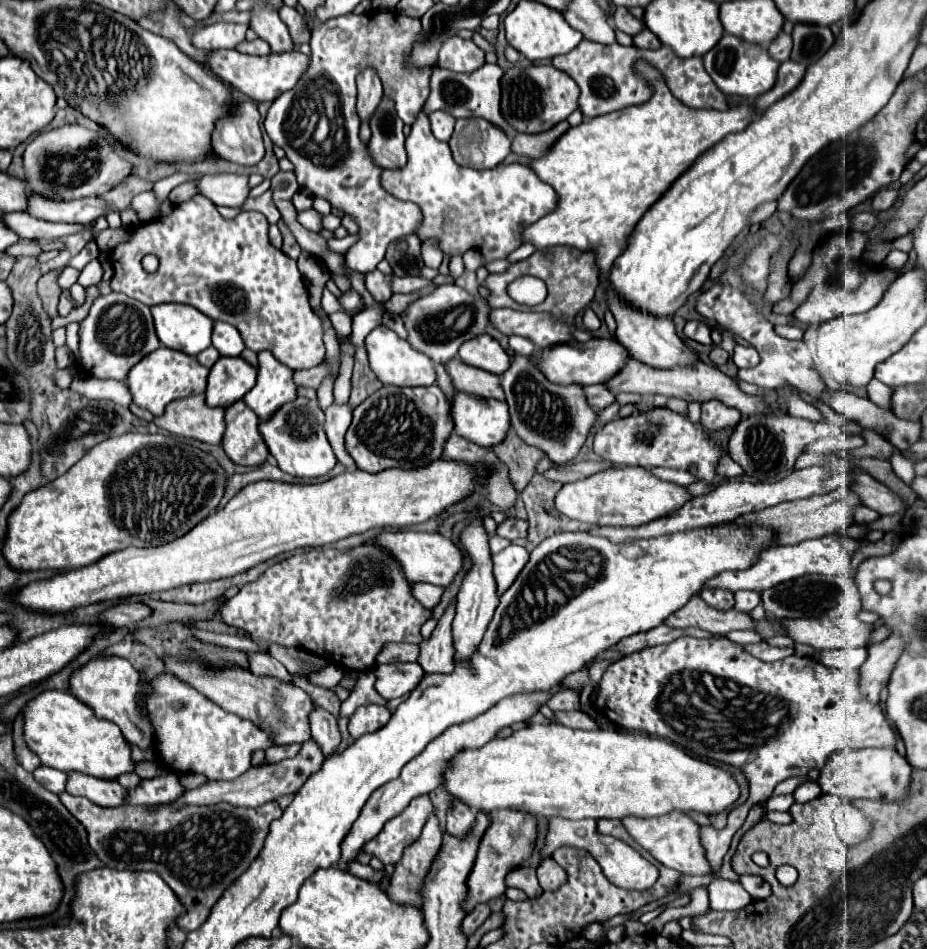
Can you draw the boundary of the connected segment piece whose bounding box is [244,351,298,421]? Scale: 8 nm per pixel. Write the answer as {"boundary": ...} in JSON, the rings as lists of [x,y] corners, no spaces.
{"boundary":[[[258,353],[258,381],[244,395],[244,403],[260,417],[268,421],[276,409],[298,397],[296,385],[292,381],[292,369],[280,363],[272,353]]]}

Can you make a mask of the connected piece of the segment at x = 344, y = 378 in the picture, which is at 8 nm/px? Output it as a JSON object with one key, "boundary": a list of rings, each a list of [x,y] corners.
{"boundary":[[[338,337],[340,341],[340,351],[342,351],[342,367],[340,367],[340,375],[334,383],[334,403],[346,403],[350,397],[350,377],[352,377],[352,355],[354,355],[354,347],[348,343],[348,339]]]}

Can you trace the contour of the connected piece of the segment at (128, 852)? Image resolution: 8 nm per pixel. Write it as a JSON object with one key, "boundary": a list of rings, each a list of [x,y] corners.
{"boundary":[[[60,793],[58,797],[86,827],[88,843],[106,867],[156,871],[168,883],[186,909],[180,917],[176,917],[176,925],[182,931],[194,931],[204,923],[224,891],[258,857],[270,823],[282,815],[276,801],[264,803],[256,809],[218,803],[208,807],[186,807],[180,811],[162,805],[156,811],[148,811],[148,807],[132,805],[104,809],[84,797],[72,797],[70,793]]]}

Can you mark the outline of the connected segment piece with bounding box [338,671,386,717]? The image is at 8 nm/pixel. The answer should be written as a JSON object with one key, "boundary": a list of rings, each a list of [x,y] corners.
{"boundary":[[[360,673],[356,687],[350,691],[350,697],[346,701],[342,701],[340,705],[340,715],[338,717],[350,717],[358,707],[362,705],[370,705],[370,703],[378,703],[378,705],[386,705],[386,701],[376,693],[374,689],[374,673]]]}

